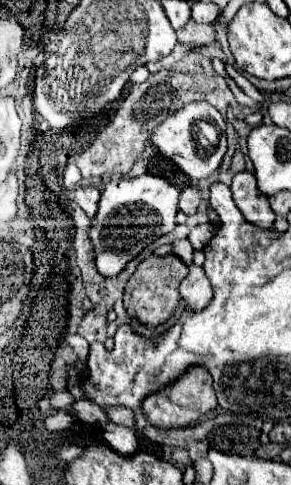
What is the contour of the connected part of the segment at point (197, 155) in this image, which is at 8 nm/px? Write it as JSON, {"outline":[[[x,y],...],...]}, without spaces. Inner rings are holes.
{"outline":[[[192,102],[186,104],[182,110],[176,110],[160,126],[156,126],[150,134],[150,144],[158,150],[162,158],[174,162],[188,178],[200,180],[216,172],[222,162],[222,156],[226,154],[226,120],[208,102]],[[200,122],[208,122],[210,126],[214,126],[218,142],[210,142],[210,138],[198,128]]]}

